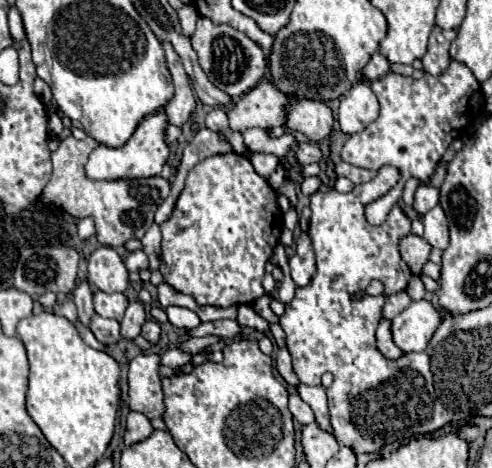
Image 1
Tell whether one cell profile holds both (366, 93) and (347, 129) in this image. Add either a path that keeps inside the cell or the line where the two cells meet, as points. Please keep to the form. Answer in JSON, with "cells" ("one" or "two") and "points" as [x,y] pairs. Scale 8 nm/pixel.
{"cells":"one","points":[[352,119]]}

